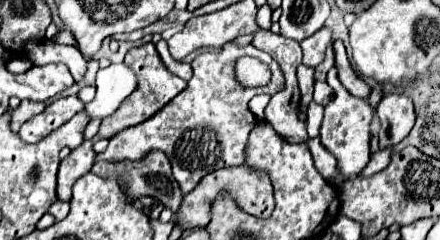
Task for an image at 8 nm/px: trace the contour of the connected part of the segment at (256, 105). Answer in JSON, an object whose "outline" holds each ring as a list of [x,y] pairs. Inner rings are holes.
{"outline":[[[266,94],[254,96],[254,98],[250,100],[250,110],[254,112],[254,116],[256,116],[258,120],[264,120],[264,108],[266,108],[268,100],[270,100],[270,96],[266,96]]]}

